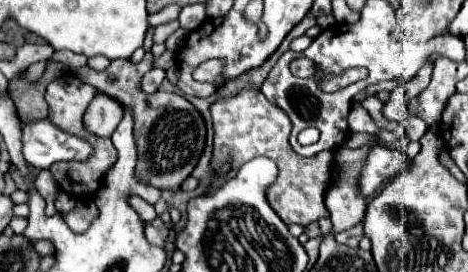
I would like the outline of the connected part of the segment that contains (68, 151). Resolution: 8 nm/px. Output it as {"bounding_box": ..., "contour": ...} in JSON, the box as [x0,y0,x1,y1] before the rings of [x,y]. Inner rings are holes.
{"bounding_box":[21,117,93,169],"contour":[[[47,117],[39,121],[21,121],[23,157],[37,169],[49,169],[57,161],[87,161],[93,145],[77,135],[61,131]]]}

